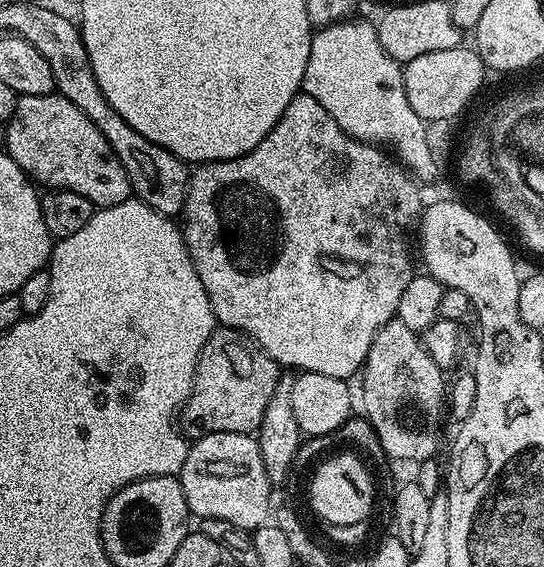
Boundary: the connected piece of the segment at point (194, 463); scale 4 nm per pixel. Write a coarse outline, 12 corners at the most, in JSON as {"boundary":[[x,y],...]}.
{"boundary":[[204,433],[177,475],[196,518],[268,524],[273,483],[250,433]]}

